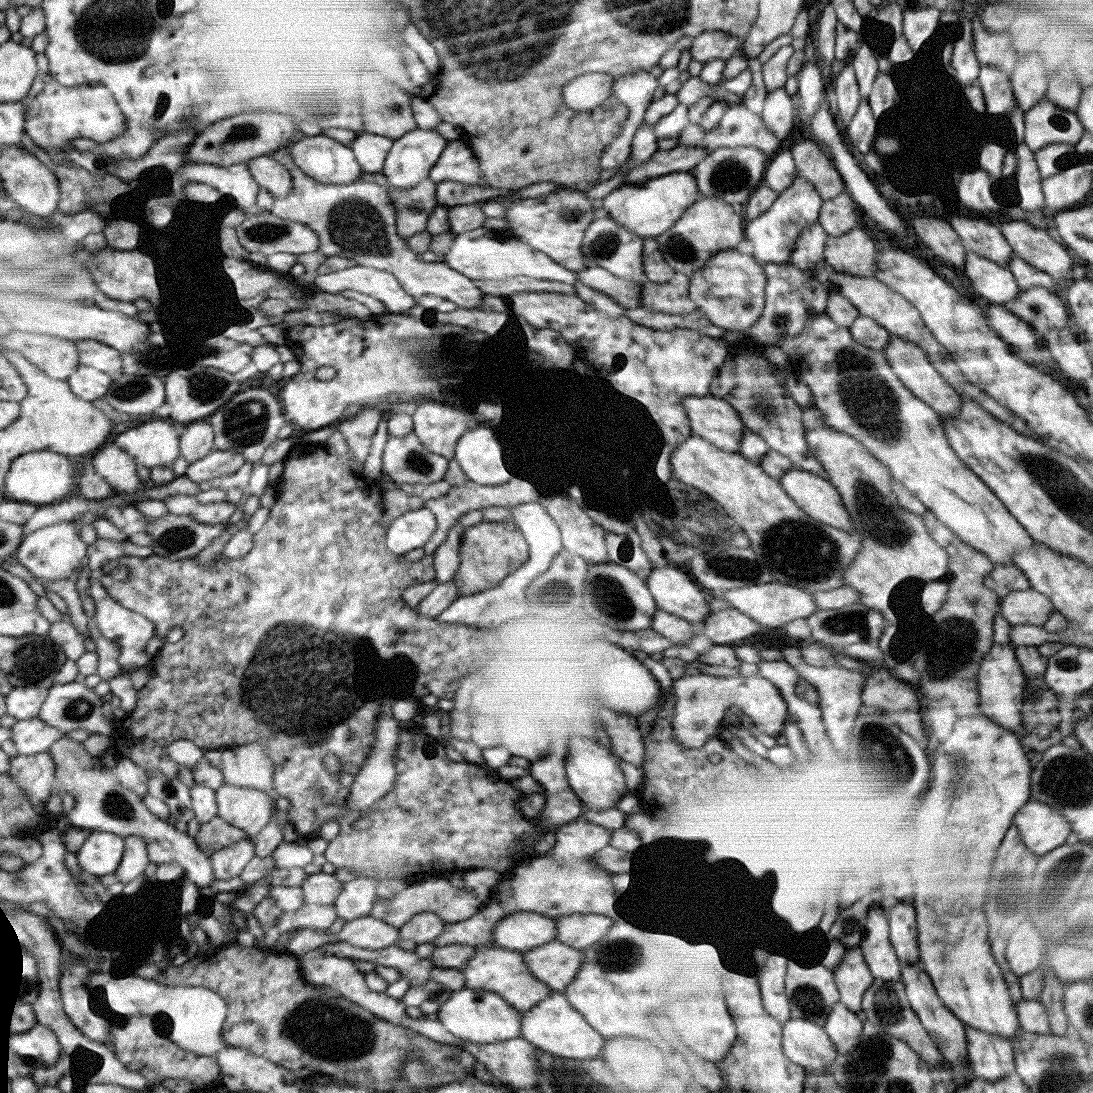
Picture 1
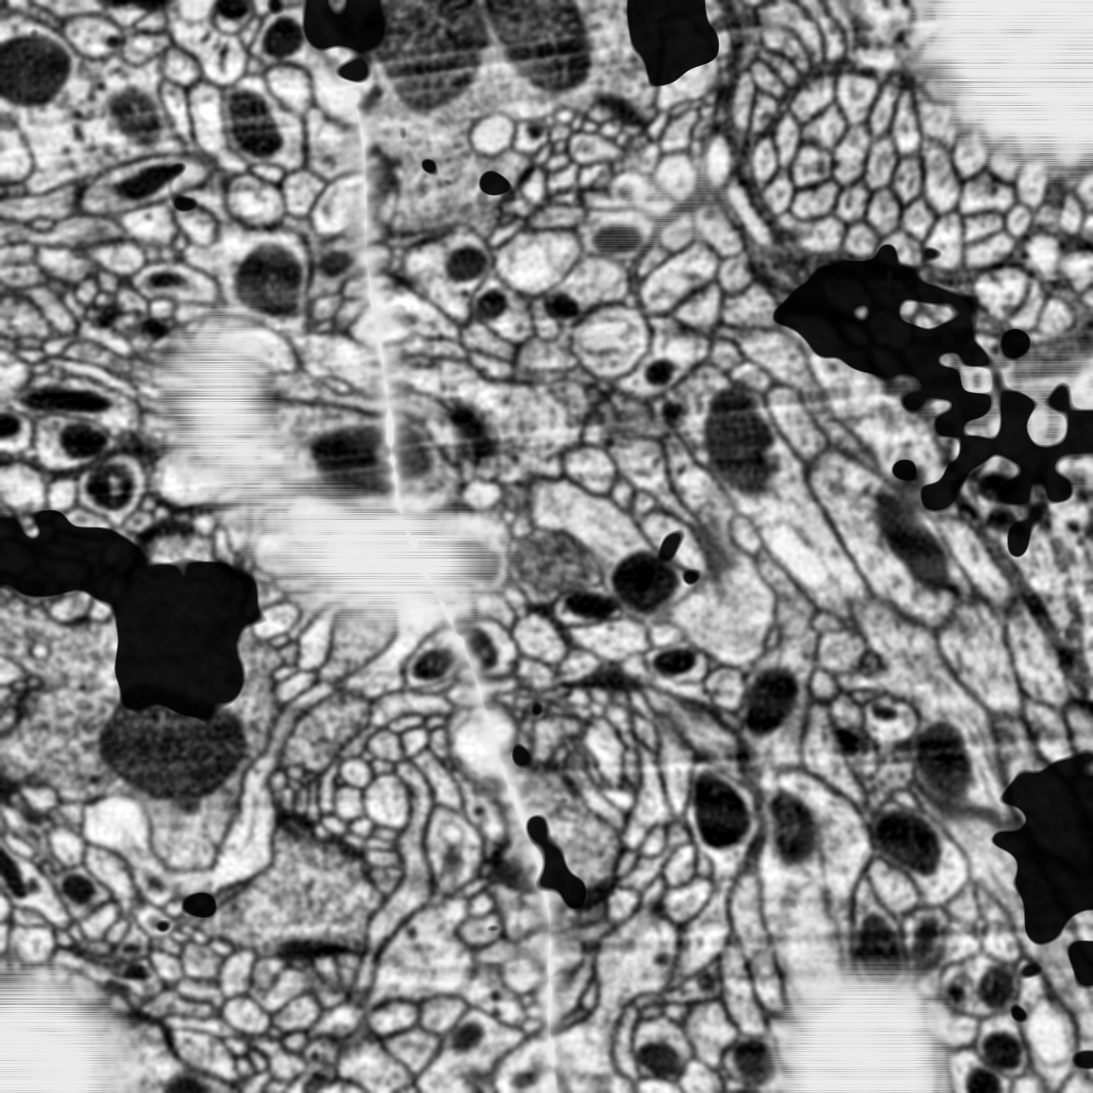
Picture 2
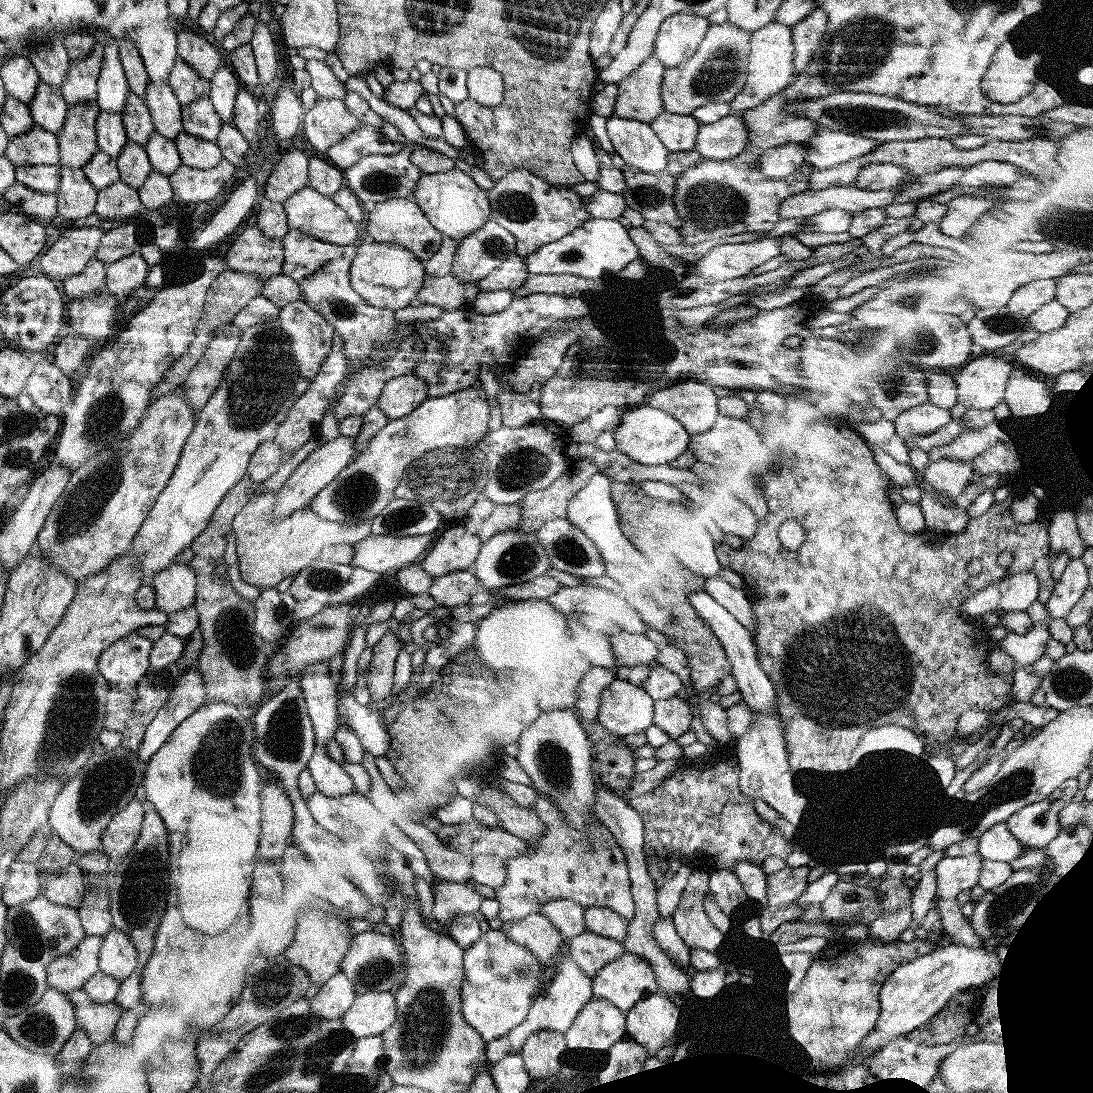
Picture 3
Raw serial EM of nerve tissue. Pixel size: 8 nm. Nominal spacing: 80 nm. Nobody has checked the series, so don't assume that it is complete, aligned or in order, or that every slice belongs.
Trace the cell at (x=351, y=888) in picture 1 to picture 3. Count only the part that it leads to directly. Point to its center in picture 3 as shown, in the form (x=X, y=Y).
(x=751, y=877)

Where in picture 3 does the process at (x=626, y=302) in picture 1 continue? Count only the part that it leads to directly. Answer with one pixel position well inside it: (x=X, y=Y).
(x=509, y=275)

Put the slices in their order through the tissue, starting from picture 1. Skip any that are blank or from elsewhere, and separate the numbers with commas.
1, 2, 3

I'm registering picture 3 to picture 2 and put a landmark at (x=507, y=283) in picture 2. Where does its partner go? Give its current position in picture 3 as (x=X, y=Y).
(x=479, y=223)

